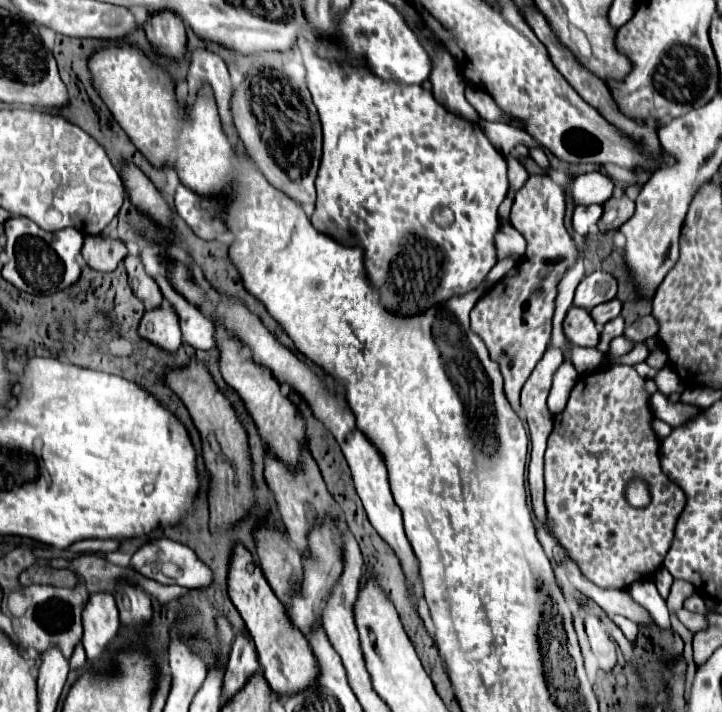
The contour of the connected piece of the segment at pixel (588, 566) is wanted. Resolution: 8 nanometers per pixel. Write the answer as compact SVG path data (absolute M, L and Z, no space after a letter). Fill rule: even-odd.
M614 366L580 376L566 408L554 416L554 430L544 456L546 532L552 532L550 536L578 564L582 576L600 588L628 588L632 582L642 580L642 576L652 578L670 550L676 520L686 504L684 492L660 468L660 440L652 430L652 420L644 378L632 366ZM632 478L642 478L648 484L652 500L644 508L634 508L626 500L624 492Z

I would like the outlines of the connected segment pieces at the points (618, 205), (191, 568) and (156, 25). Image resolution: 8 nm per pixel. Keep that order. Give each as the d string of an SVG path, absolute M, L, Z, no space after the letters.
M626 194L620 198L612 196L608 204L604 204L604 214L598 222L598 228L602 234L608 230L618 230L632 216L634 216L634 200L628 198Z
M156 538L156 540L146 542L132 556L130 566L136 572L140 572L142 576L146 576L150 580L156 580L160 584L178 584L178 586L184 586L184 588L202 588L202 586L208 586L212 582L210 568L204 562L200 562L188 546L184 546L180 542L174 542L170 538Z
M160 10L150 14L148 20L144 22L144 30L150 44L154 44L160 52L172 58L180 58L184 54L186 30L184 30L184 22L176 12Z

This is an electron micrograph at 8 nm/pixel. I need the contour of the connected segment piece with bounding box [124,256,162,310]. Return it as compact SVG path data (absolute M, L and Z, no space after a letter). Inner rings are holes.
M126 256L124 260L126 272L128 272L128 284L134 292L136 298L140 298L148 310L154 310L162 304L162 292L158 284L146 274L144 266L140 264L140 258L136 256Z

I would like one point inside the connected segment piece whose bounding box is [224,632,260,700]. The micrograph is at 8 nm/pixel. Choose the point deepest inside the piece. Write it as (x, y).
(242, 662)

